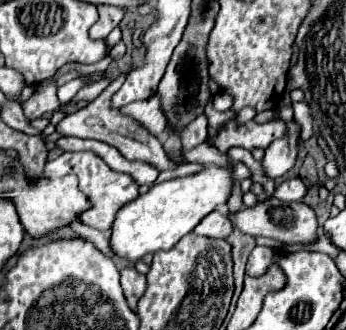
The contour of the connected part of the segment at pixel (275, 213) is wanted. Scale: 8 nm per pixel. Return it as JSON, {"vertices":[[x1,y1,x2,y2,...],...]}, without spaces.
{"vertices":[[271,198,267,202,259,202,253,208,245,208,237,214,231,214,233,224,251,236,267,236,267,238,275,238,279,242,285,244,309,244,317,238,317,218,315,212,303,204,303,202,283,202,277,198]]}

